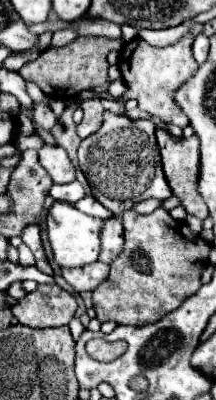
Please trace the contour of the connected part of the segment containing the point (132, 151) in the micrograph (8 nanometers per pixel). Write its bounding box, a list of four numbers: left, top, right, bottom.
[78,112,172,216]

